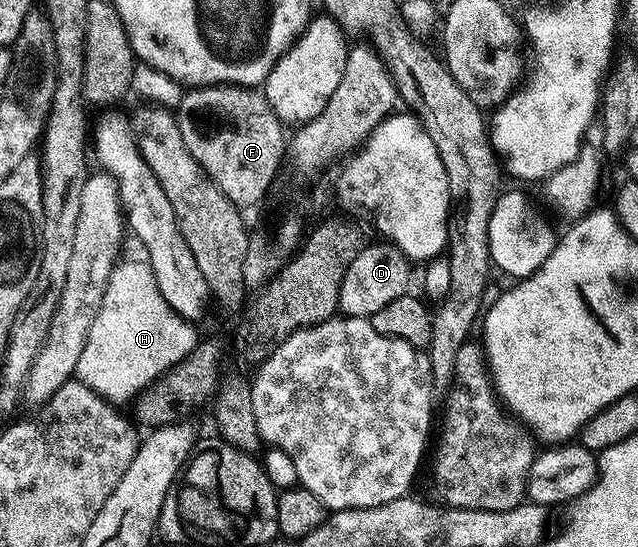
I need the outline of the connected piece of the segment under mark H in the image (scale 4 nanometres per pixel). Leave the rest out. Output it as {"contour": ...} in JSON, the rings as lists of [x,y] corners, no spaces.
{"contour":[[[118,261],[111,272],[103,304],[99,304],[99,316],[95,316],[91,332],[87,332],[87,344],[83,344],[75,375],[76,381],[114,404],[134,399],[166,370],[183,361],[199,341],[193,327],[196,325],[176,314],[163,300],[148,261],[125,261]]]}

